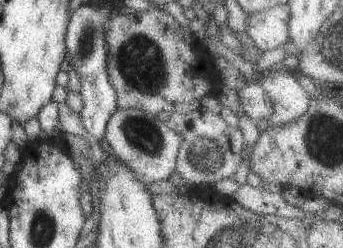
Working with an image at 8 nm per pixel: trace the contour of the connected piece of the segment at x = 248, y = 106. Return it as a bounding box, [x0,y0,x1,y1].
[238,81,273,122]

